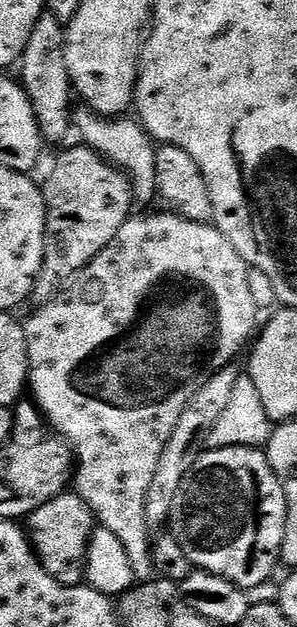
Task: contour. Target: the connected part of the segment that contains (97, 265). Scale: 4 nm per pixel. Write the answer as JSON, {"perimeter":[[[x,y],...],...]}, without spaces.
{"perimeter":[[[169,210],[161,211],[150,212],[147,216],[131,214],[124,226],[120,226],[116,238],[77,277],[76,283],[69,289],[71,292],[52,301],[43,312],[36,313],[24,324],[30,359],[29,395],[34,395],[31,396],[33,403],[38,405],[38,411],[42,413],[47,425],[70,445],[76,457],[76,471],[72,476],[73,491],[84,498],[84,502],[88,502],[95,521],[101,527],[112,530],[112,534],[124,542],[124,550],[128,550],[128,562],[132,562],[134,579],[138,582],[152,580],[156,576],[152,529],[146,521],[146,499],[148,490],[152,487],[152,478],[156,478],[156,468],[160,466],[160,456],[168,446],[168,438],[172,438],[176,422],[180,422],[180,414],[184,414],[198,391],[222,368],[231,367],[235,363],[233,360],[241,354],[242,347],[255,339],[260,328],[260,310],[252,298],[252,290],[248,290],[250,268],[240,258],[232,242],[228,242],[228,238],[224,238],[224,234],[213,223],[192,222],[183,216],[175,216]]]}

